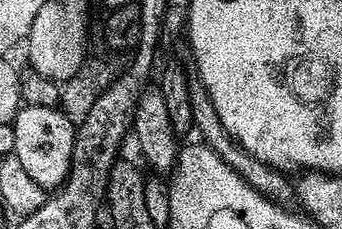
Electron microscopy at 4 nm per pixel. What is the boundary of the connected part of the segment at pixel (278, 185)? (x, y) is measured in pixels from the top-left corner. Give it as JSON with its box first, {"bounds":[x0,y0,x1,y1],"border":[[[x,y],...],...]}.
{"bounds":[175,39,293,205],"border":[[[179,39],[175,44],[175,52],[179,55],[177,64],[178,67],[183,69],[187,78],[187,88],[190,90],[190,105],[193,109],[193,128],[194,131],[199,131],[198,139],[207,144],[209,150],[213,150],[213,154],[217,154],[217,158],[221,158],[221,162],[230,166],[241,179],[249,182],[249,186],[253,186],[253,190],[257,190],[257,194],[269,198],[275,204],[290,205],[293,200],[292,183],[289,180],[287,182],[286,178],[283,177],[286,175],[280,169],[273,168],[270,164],[258,160],[253,154],[249,154],[231,137],[229,130],[225,130],[225,126],[221,126],[221,118],[217,118],[213,98],[209,98],[209,90],[205,90],[205,86],[199,77],[199,71],[195,68],[195,58],[191,55],[191,45],[186,39]]]}

